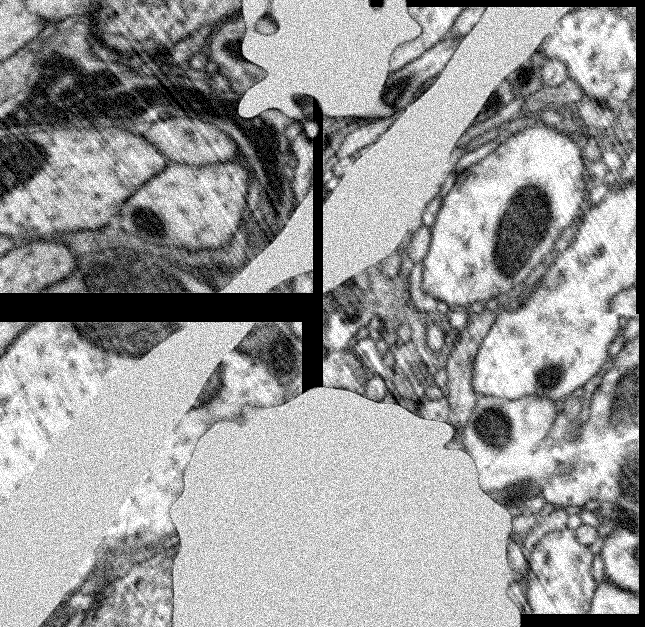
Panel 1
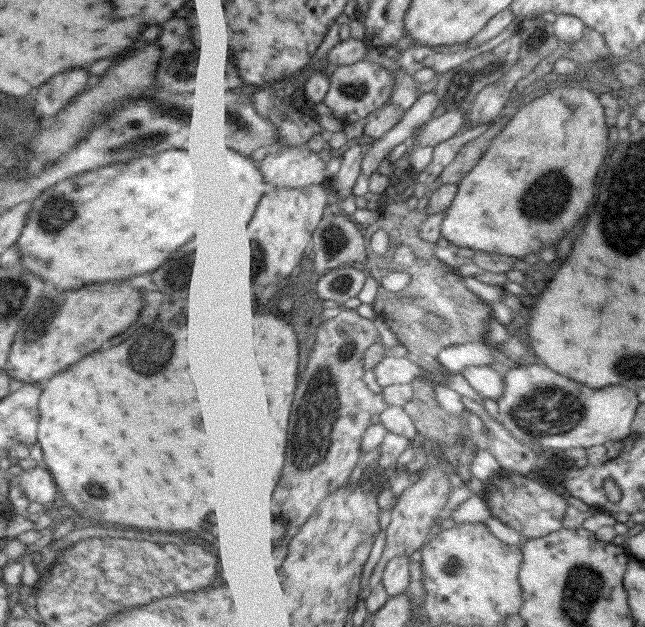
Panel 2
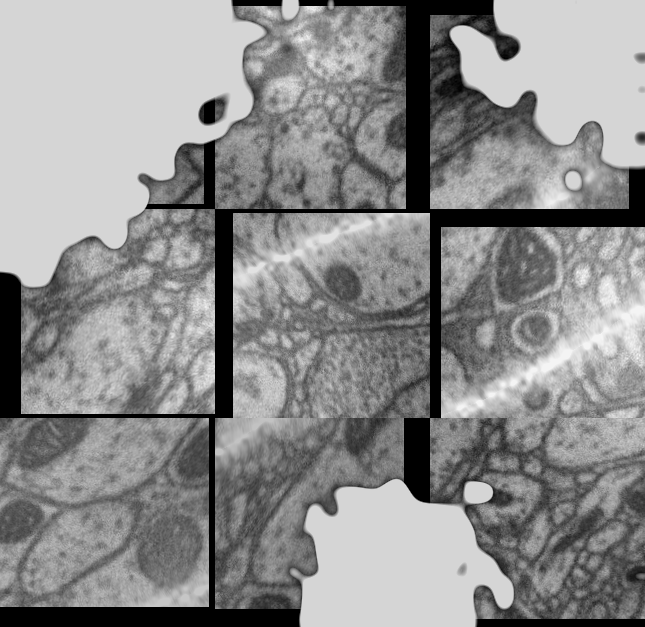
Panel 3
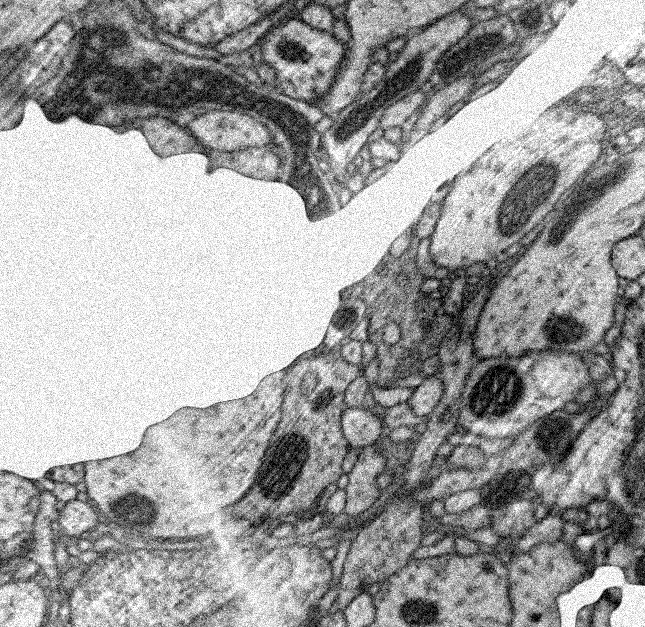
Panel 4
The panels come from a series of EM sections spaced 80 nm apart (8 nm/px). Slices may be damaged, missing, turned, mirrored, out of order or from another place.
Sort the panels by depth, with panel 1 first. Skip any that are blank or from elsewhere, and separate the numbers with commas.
1, 4, 3, 2

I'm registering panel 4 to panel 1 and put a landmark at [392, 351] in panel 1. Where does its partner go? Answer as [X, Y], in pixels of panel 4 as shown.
[380, 346]

